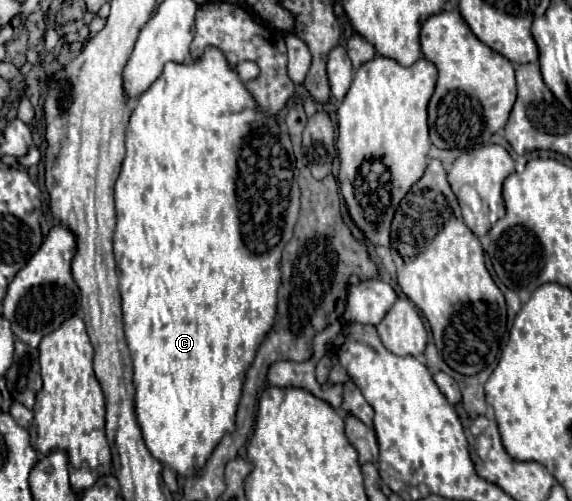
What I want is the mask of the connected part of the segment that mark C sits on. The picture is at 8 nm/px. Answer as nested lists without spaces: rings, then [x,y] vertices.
[[[207,46],[205,52],[189,62],[177,64],[167,62],[163,74],[137,98],[131,120],[125,134],[127,154],[123,160],[123,168],[119,178],[115,180],[115,212],[117,226],[113,236],[115,260],[119,270],[119,292],[123,300],[123,322],[125,322],[125,338],[131,350],[133,360],[133,384],[135,384],[135,410],[137,420],[143,430],[145,444],[149,452],[163,464],[171,466],[181,476],[193,476],[197,468],[205,466],[205,460],[211,456],[213,448],[219,440],[235,430],[235,412],[241,398],[241,386],[245,380],[245,372],[253,362],[257,348],[273,326],[275,308],[277,308],[277,290],[281,282],[281,252],[285,244],[291,240],[293,226],[297,222],[299,206],[301,206],[301,190],[295,178],[295,156],[289,132],[279,122],[277,116],[265,114],[255,98],[245,88],[237,70],[227,62],[225,54]]]

